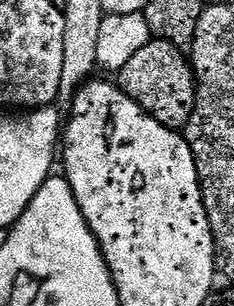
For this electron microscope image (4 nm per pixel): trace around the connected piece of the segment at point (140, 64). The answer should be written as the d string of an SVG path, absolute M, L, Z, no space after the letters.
M149 39L126 65L118 72L118 86L154 121L171 131L180 131L187 127L190 117L194 113L196 104L196 73L192 69L189 56L170 41Z

